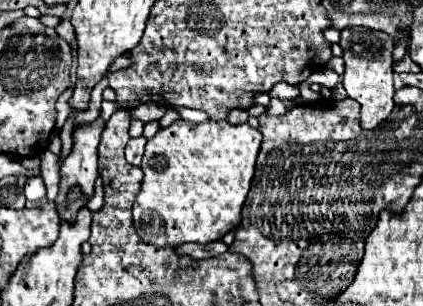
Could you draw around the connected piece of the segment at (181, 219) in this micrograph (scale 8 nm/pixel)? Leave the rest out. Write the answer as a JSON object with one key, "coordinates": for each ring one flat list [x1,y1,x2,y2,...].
{"coordinates":[[174,121,170,127,160,129,154,139,146,143,146,153,140,165,144,171,144,181,142,191,136,197,136,207,142,215,134,215,134,227,140,239,158,247,178,247,182,243,206,245,236,229,242,221,240,213,254,177,260,143,260,131,248,123,234,127,228,121]]}

